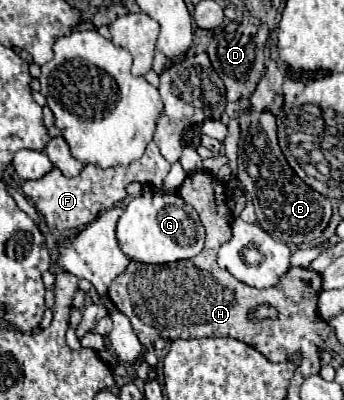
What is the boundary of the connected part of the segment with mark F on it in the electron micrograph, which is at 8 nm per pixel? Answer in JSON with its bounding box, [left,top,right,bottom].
[21,142,171,232]

